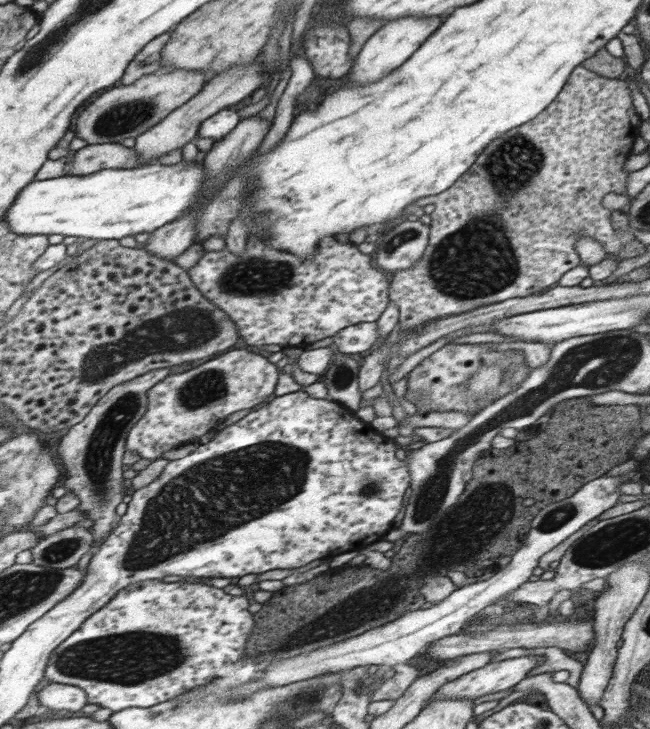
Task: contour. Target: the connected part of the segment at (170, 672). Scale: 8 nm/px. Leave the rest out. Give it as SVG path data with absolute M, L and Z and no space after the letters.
M160 579L134 583L124 587L106 606L88 618L78 631L63 640L47 663L44 679L83 688L88 703L110 708L114 712L166 703L192 688L224 676L229 672L229 665L242 658L248 636L254 630L254 618L248 607L245 596L233 596L208 584L162 582Z

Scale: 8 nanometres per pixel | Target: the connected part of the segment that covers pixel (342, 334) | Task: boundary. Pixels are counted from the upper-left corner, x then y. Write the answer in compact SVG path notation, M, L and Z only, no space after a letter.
M376 321L352 324L336 332L332 338L338 351L349 355L358 354L370 350L376 344L378 324Z

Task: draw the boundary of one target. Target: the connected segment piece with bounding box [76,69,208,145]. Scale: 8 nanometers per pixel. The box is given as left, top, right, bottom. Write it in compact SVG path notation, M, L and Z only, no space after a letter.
M172 69L147 74L130 85L117 85L96 96L88 108L76 118L76 134L84 138L88 145L104 143L122 143L126 138L142 135L149 128L155 127L168 114L194 99L208 77L202 71L192 69Z

